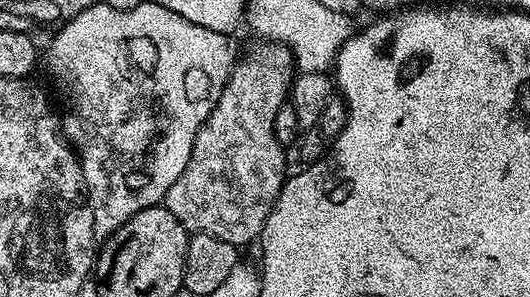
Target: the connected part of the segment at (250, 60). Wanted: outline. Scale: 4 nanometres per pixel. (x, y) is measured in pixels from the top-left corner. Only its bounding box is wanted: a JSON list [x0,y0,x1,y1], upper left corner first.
[162,42,294,249]

